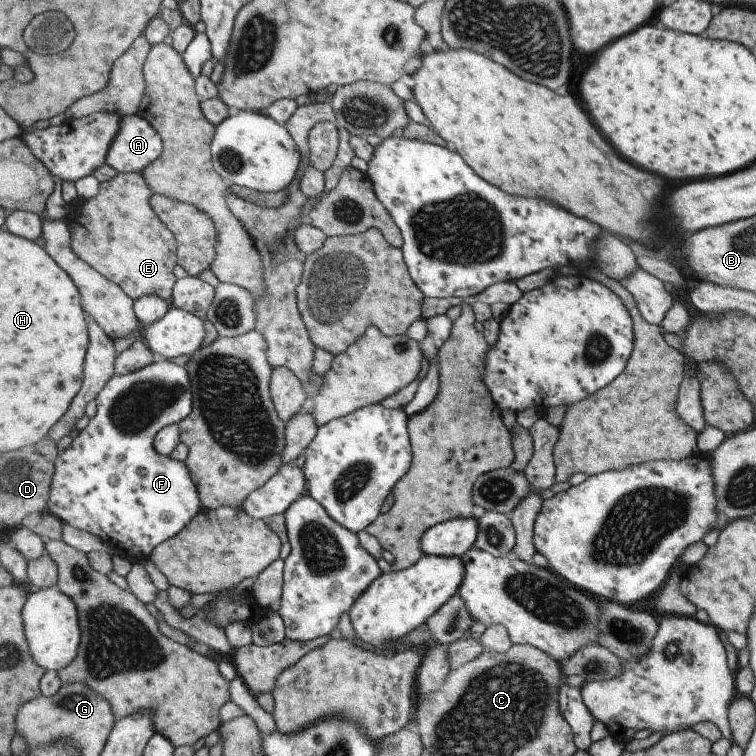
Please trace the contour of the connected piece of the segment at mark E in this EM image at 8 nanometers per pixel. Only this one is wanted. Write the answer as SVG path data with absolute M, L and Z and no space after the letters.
M119 173L110 181L100 183L94 197L71 203L67 224L73 250L81 260L116 282L133 300L145 295L159 295L173 306L174 286L178 282L173 274L173 268L178 265L178 238L155 212L151 204L155 195L143 173Z

